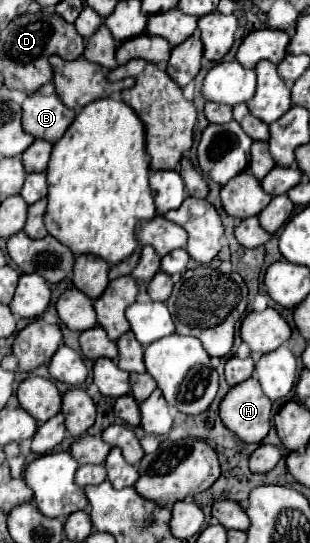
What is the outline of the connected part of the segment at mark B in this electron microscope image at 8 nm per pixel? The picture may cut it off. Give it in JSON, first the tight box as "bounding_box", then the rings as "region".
{"bounding_box":[23,95,75,141],"region":[[[29,95],[23,103],[23,129],[35,139],[59,141],[73,123],[75,111],[65,107],[57,95]]]}

